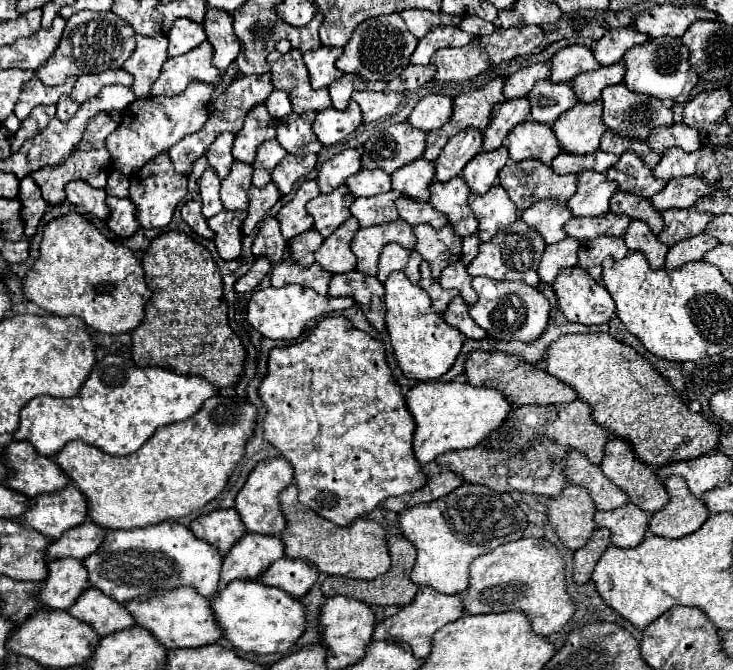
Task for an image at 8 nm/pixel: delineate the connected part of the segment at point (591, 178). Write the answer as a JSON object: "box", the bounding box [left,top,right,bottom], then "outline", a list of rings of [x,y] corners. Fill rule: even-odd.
{"box":[567,171,617,217],"outline":[[[583,171],[577,175],[577,193],[567,201],[575,217],[599,217],[609,211],[609,199],[617,191],[617,183],[609,181],[605,173]]]}

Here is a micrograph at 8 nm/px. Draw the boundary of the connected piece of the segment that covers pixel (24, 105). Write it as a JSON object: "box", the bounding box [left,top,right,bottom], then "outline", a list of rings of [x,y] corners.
{"box":[15,77,75,121],"outline":[[[33,77],[21,89],[19,101],[15,105],[15,115],[23,121],[23,119],[27,119],[27,115],[31,113],[31,109],[37,107],[37,105],[57,105],[57,99],[61,95],[69,95],[73,91],[73,83],[75,83],[75,77],[67,79],[63,85],[47,87],[39,79]]]}

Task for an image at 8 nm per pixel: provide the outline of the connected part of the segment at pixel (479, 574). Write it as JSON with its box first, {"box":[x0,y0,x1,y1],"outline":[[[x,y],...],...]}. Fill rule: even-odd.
{"box":[465,537,577,635],"outline":[[[523,537],[505,545],[499,545],[491,553],[477,557],[471,563],[471,585],[467,589],[465,597],[465,609],[471,615],[477,613],[503,613],[503,611],[525,611],[529,621],[533,623],[533,631],[539,635],[551,635],[557,633],[565,627],[565,623],[573,617],[577,603],[569,597],[567,593],[567,583],[565,583],[565,559],[563,553],[557,549],[547,539],[537,539],[537,537]]]}

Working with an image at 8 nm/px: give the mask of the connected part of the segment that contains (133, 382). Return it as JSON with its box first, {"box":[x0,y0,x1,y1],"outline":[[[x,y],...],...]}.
{"box":[13,355,219,457],"outline":[[[107,355],[95,363],[95,367],[93,367],[89,379],[83,383],[79,395],[75,395],[71,399],[55,399],[51,395],[39,395],[39,397],[31,399],[21,409],[21,425],[13,433],[13,439],[33,443],[35,449],[45,457],[57,455],[69,441],[75,441],[75,439],[95,445],[97,449],[101,449],[103,453],[113,455],[113,457],[129,455],[129,453],[137,451],[155,433],[157,427],[193,417],[201,409],[203,401],[213,395],[219,395],[219,389],[201,377],[179,375],[165,367],[137,367],[129,359],[123,359],[119,355]]]}

